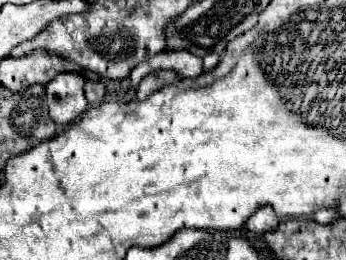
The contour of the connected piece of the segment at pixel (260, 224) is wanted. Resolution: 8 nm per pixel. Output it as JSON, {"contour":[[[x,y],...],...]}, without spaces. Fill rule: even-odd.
{"contour":[[[262,206],[256,214],[250,216],[250,220],[246,222],[246,228],[250,232],[268,232],[268,230],[276,230],[278,228],[278,216],[274,212],[274,208],[270,206]]]}

